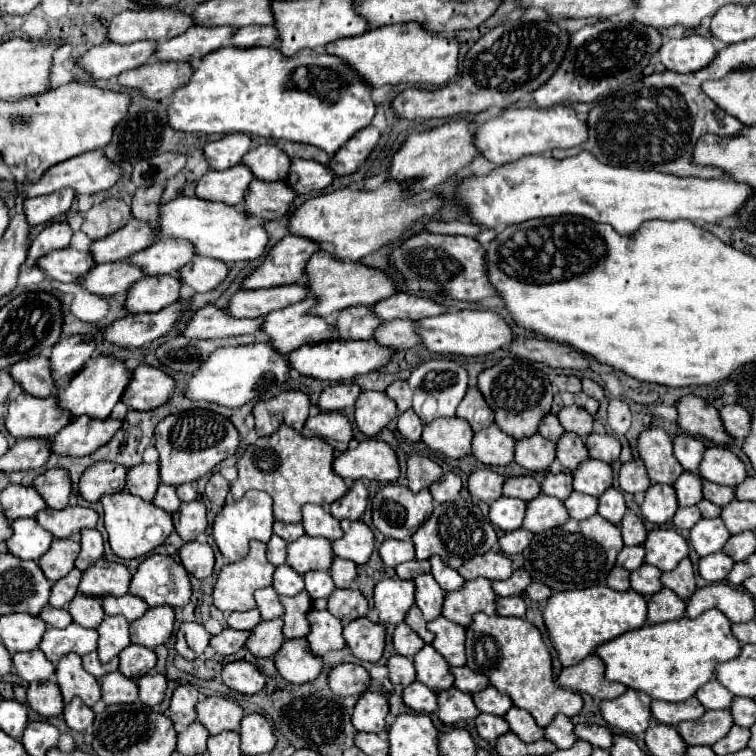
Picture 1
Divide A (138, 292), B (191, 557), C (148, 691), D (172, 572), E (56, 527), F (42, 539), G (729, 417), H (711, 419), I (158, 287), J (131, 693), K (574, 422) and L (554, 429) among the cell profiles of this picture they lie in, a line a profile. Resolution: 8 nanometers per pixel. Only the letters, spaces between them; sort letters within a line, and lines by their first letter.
A I
B
C
D
E
F
G
H
J
K
L

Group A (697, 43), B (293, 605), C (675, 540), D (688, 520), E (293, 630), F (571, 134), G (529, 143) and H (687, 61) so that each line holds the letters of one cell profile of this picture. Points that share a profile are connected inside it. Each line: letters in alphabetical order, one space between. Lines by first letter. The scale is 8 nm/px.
A H
B E
C
D
F G

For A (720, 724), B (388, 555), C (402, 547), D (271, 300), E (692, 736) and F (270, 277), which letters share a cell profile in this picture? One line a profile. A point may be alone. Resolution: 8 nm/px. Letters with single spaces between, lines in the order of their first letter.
A E
B C
D
F

